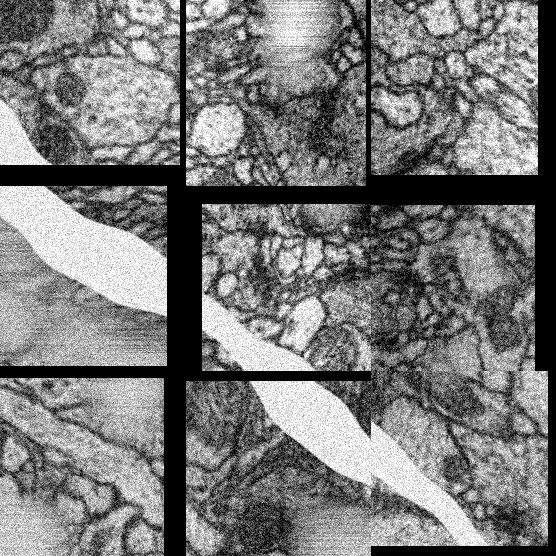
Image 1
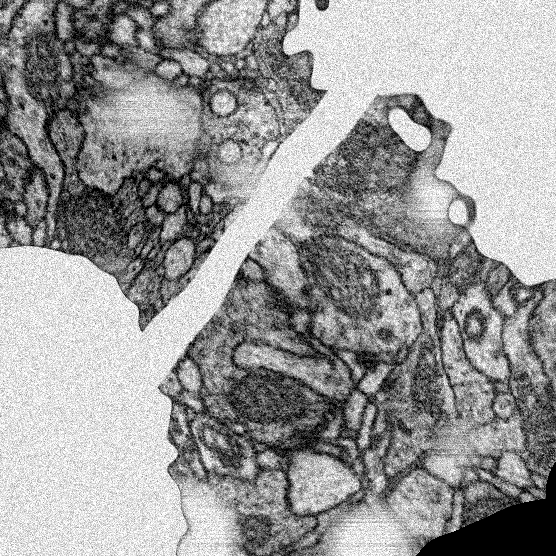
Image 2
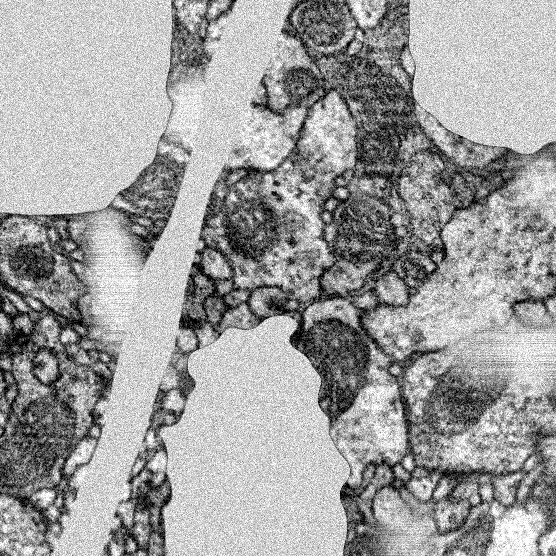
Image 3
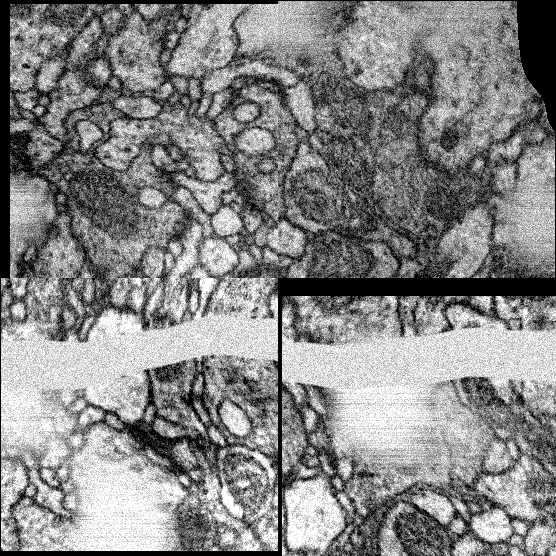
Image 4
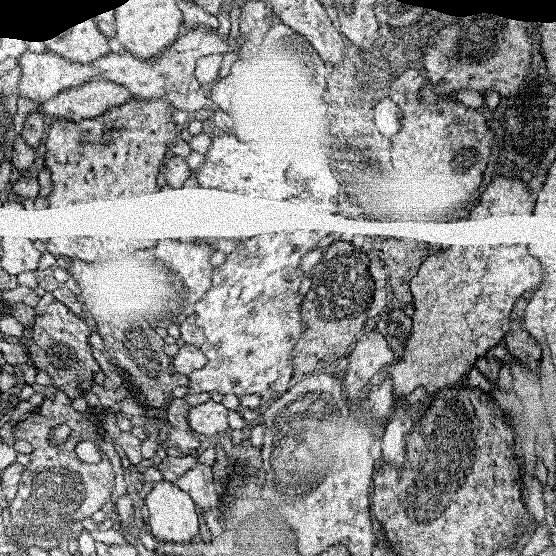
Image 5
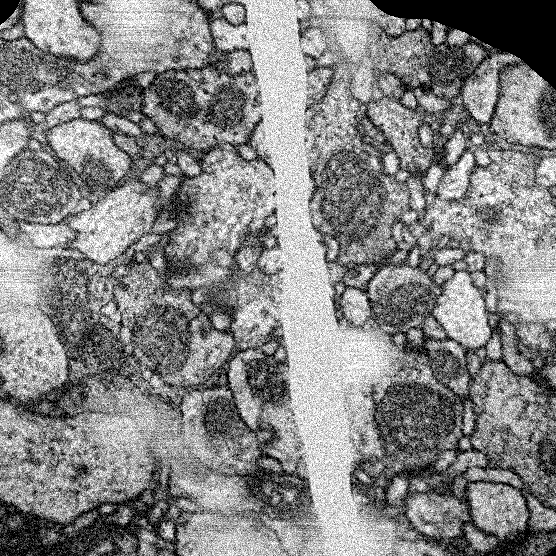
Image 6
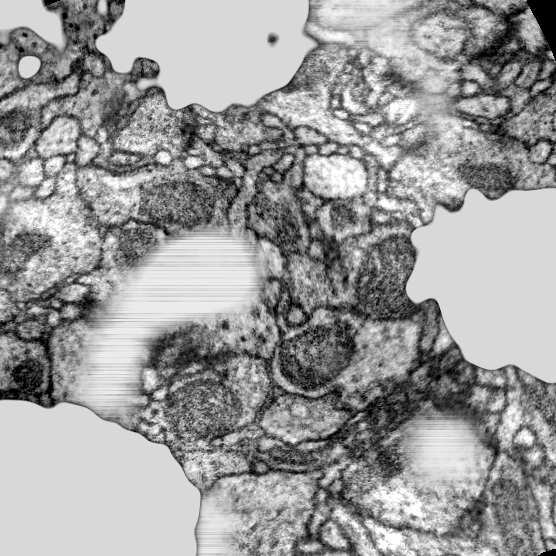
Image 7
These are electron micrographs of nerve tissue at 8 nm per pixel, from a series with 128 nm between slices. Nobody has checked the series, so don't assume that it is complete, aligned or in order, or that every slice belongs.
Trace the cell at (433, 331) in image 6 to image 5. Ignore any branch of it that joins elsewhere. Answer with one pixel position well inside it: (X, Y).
(171, 468)

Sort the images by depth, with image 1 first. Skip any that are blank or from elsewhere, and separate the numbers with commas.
1, 4, 2, 6, 7, 5, 3

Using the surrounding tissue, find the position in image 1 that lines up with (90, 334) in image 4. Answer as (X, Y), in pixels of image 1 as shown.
(223, 106)

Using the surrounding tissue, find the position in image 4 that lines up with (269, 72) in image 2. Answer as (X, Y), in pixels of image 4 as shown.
(283, 67)

